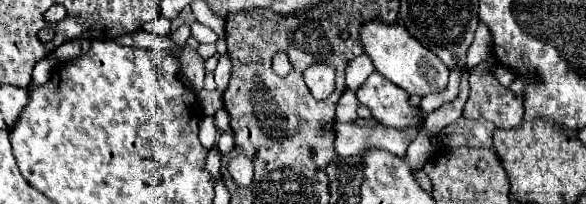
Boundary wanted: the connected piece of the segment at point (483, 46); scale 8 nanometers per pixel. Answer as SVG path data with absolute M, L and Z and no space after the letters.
M479 22L479 28L475 32L475 40L467 52L469 66L477 66L479 62L487 60L489 54L491 54L491 34L489 34L489 28L483 22Z

